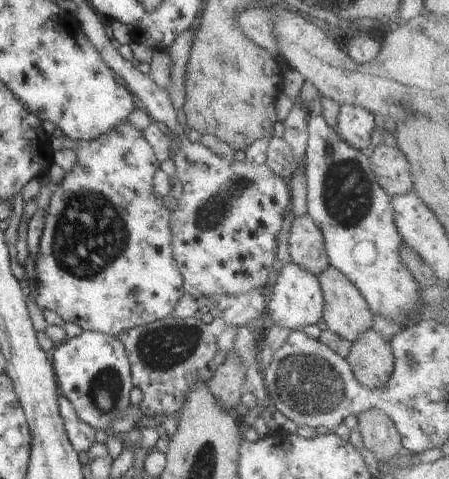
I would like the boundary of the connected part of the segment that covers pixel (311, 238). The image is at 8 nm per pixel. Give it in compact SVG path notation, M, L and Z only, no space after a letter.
M308 215L296 216L288 236L288 250L294 263L316 277L329 266L324 236Z

